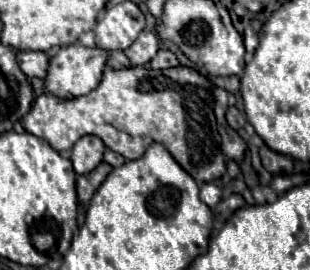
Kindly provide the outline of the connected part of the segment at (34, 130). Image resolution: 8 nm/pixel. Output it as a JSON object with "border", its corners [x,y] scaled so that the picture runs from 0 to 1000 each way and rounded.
{"border":[[[342,244],[329,304],[316,311],[310,333],[297,333],[277,356],[206,370],[174,348],[129,348],[123,370],[110,370],[103,407],[90,415],[90,430],[77,444],[77,474],[84,474],[84,489],[148,519],[187,563],[232,556],[232,541],[245,533],[252,511],[265,511],[277,496],[303,496],[303,504],[329,511],[329,526],[355,556],[394,570],[406,593],[458,585],[458,570],[471,563],[471,548],[490,526],[516,526],[555,563],[568,600],[639,681],[671,674],[671,667],[690,674],[697,659],[710,659],[729,637],[729,593],[710,556],[710,504],[697,481],[697,437],[690,437],[684,304],[665,281],[652,281],[632,259],[600,252],[600,244],[574,244],[574,252],[548,252],[548,259],[490,259],[490,252],[465,252],[465,244],[368,259],[368,252]]]}

